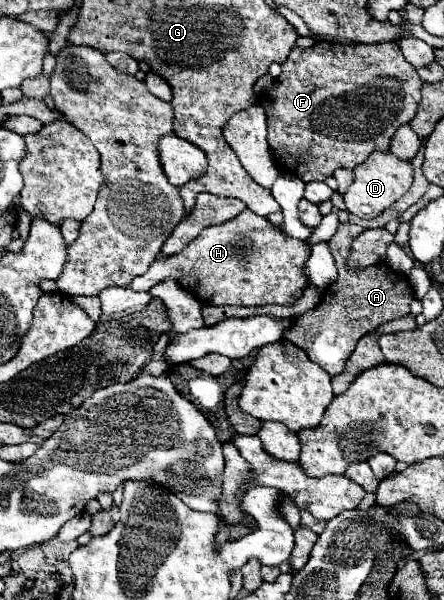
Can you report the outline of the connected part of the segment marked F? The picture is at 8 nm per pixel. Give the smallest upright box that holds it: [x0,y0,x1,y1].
[254,42,422,182]

